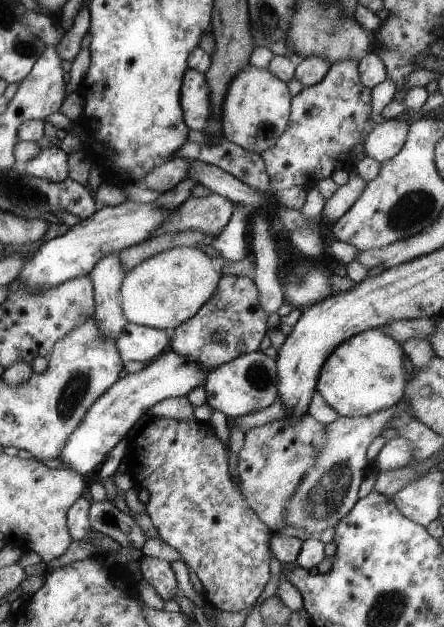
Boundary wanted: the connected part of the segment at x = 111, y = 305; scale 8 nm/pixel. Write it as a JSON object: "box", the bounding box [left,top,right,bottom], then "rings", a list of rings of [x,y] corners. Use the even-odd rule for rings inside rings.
{"box":[87,253,127,342],"rings":[[[119,253],[103,256],[87,274],[92,281],[95,311],[93,318],[99,331],[114,342],[127,323],[118,304],[118,291],[125,275],[119,263]]]}

